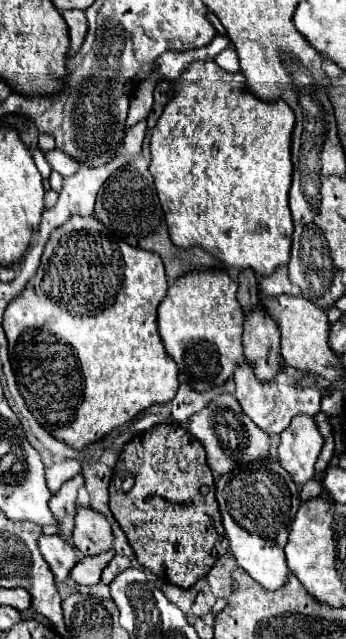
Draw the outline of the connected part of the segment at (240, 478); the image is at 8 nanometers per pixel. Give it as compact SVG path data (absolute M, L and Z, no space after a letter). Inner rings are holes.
M270 458L268 462L264 462L264 466L256 468L254 472L236 470L236 472L232 472L232 476L218 478L216 480L216 498L218 498L218 504L220 504L220 514L222 514L222 524L224 524L226 536L230 540L230 552L234 554L238 566L244 568L266 590L280 590L288 580L284 546L288 542L292 516L296 514L296 508L300 506L298 486L284 472L284 468L280 468L278 460Z

